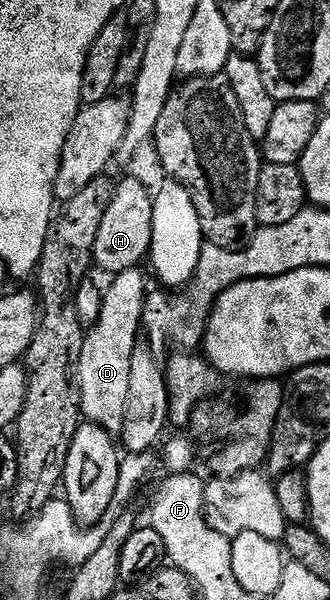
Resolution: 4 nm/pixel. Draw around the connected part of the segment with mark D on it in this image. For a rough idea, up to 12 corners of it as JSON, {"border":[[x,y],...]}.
{"border":[[137,267],[103,289],[76,375],[83,419],[124,425],[146,311]]}

